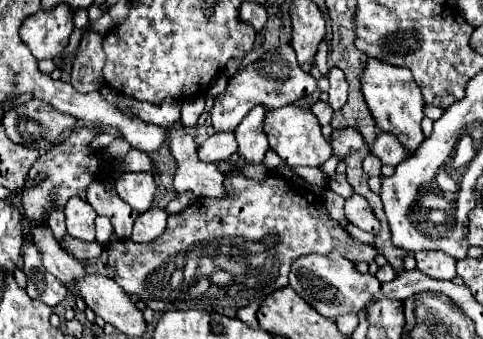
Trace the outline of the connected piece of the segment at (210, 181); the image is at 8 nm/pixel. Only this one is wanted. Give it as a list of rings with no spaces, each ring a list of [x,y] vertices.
[[[176,122],[172,130],[164,130],[164,132],[170,152],[178,162],[178,170],[172,182],[174,192],[178,194],[194,192],[196,196],[222,198],[226,194],[222,186],[222,174],[214,164],[204,164],[198,160],[196,142],[184,130],[182,122]]]

